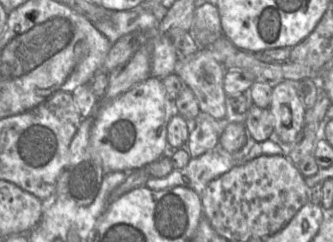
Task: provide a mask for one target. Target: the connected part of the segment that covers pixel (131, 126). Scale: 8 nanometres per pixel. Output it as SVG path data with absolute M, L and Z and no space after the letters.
M153 76L138 83L111 102L100 102L91 130L91 146L105 173L130 173L144 168L169 152L167 126L175 113L162 80Z

